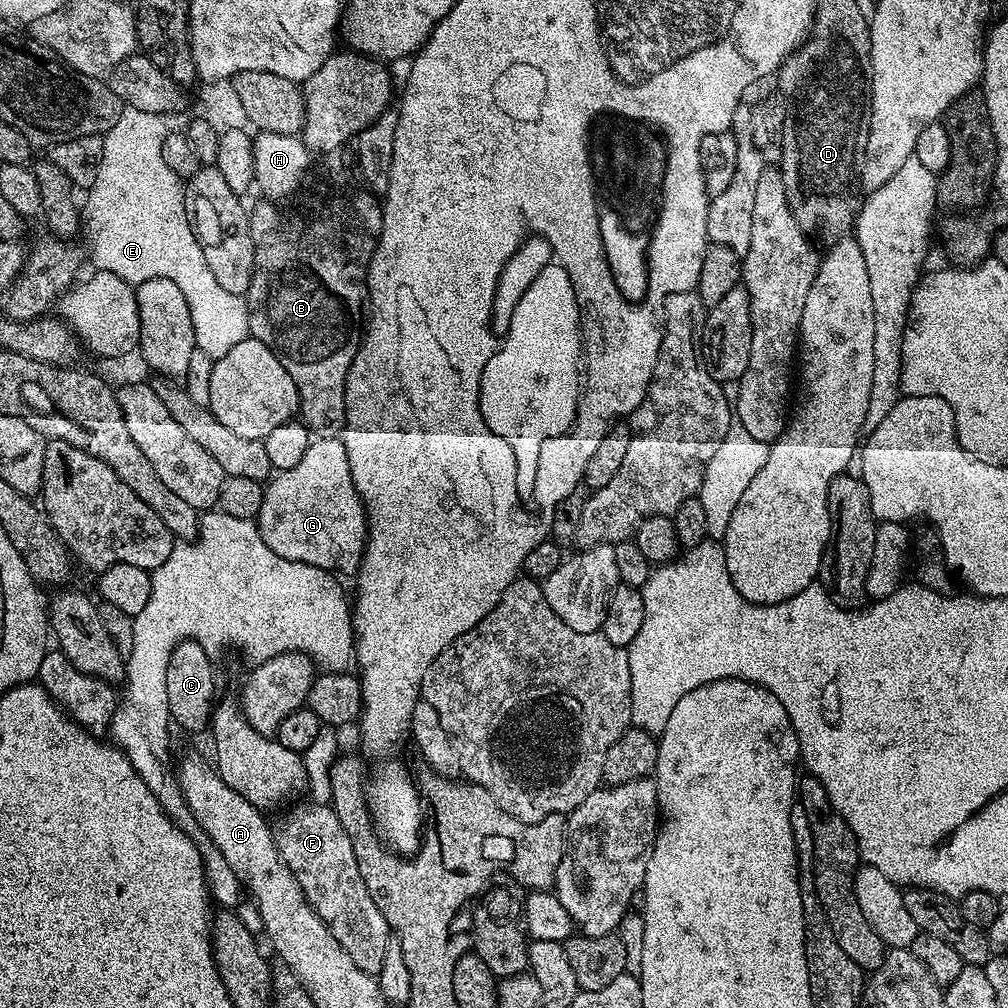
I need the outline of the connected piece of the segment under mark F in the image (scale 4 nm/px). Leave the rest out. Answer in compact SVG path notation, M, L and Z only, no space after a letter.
M306 800L291 805L273 823L279 856L298 878L307 900L359 969L378 974L392 943L392 931L366 887L355 861L354 846L331 805Z

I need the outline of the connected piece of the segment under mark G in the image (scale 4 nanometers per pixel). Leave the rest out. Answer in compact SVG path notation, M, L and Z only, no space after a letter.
M313 439L298 466L285 472L276 472L267 481L262 510L256 515L255 524L260 528L263 541L281 558L320 567L333 574L359 572L368 541L368 517L364 515L364 501L360 499L354 478L350 474L350 458L346 458L343 439Z

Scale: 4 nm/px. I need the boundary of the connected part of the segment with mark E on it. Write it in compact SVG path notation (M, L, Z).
M125 107L123 109L122 115L118 118L118 122L114 122L114 126L110 131L105 132L104 137L104 149L102 150L102 166L98 166L98 178L94 178L92 187L87 189L86 196L88 196L88 201L83 201L82 204L82 220L86 225L86 232L88 228L88 244L92 247L92 260L96 263L95 267L102 272L109 272L110 274L118 274L118 278L122 278L127 284L133 286L142 283L144 280L149 280L150 278L170 278L170 282L174 282L178 286L178 290L182 290L182 294L186 298L186 306L190 306L190 322L194 322L194 338L196 339L196 347L202 354L210 354L210 358L215 362L218 358L222 358L222 354L230 354L230 350L234 350L234 346L238 346L238 342L249 339L250 333L248 330L248 302L244 296L235 296L230 294L230 290L225 290L220 283L218 283L218 278L214 278L214 273L211 272L210 266L206 262L206 254L202 254L202 246L200 245L200 239L196 237L196 230L192 226L192 221L190 219L190 213L188 210L188 205L186 203L186 188L182 183L181 177L174 174L174 170L170 170L170 166L166 166L166 158L162 154L162 146L164 145L164 137L168 135L170 128L169 125L164 125L166 123L165 117L155 116L154 114L147 112L146 110L138 110L137 108Z

